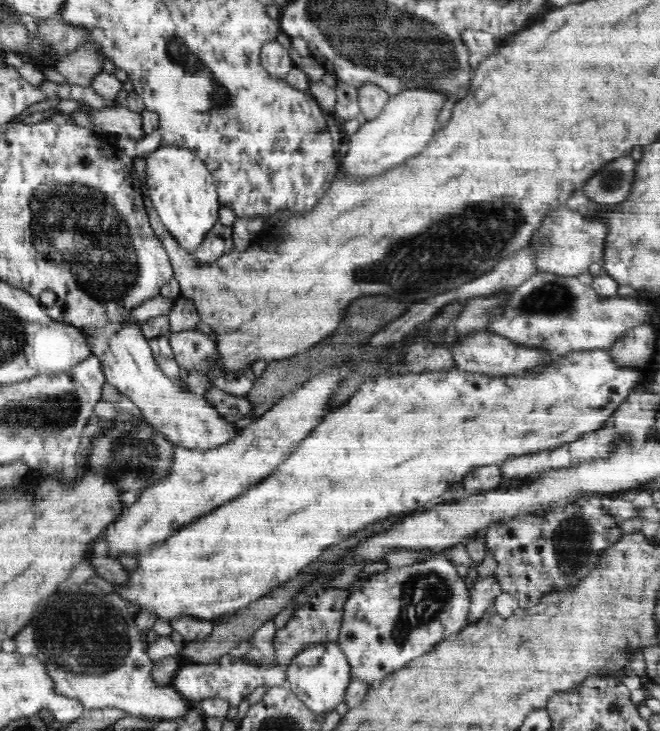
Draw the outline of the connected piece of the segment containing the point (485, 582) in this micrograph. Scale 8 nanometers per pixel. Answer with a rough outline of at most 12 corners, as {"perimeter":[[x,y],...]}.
{"perimeter":[[479,578],[471,591],[467,622],[486,616],[502,593],[497,578]]}

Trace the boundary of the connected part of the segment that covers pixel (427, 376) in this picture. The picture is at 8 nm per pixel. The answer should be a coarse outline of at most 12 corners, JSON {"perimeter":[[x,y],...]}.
{"perimeter":[[608,350],[364,382],[268,478],[138,551],[214,621],[476,467],[604,427]]}

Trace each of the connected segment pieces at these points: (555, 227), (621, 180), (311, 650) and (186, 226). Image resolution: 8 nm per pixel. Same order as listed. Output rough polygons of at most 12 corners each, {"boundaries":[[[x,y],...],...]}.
{"boundaries":[[[568,208],[528,245],[540,272],[578,276],[603,257],[608,223]],[[632,158],[598,168],[582,193],[606,208],[624,202],[635,179]],[[336,641],[305,645],[285,680],[308,709],[345,702],[351,665]],[[193,150],[146,155],[162,224],[194,252],[220,221],[212,173]]]}

